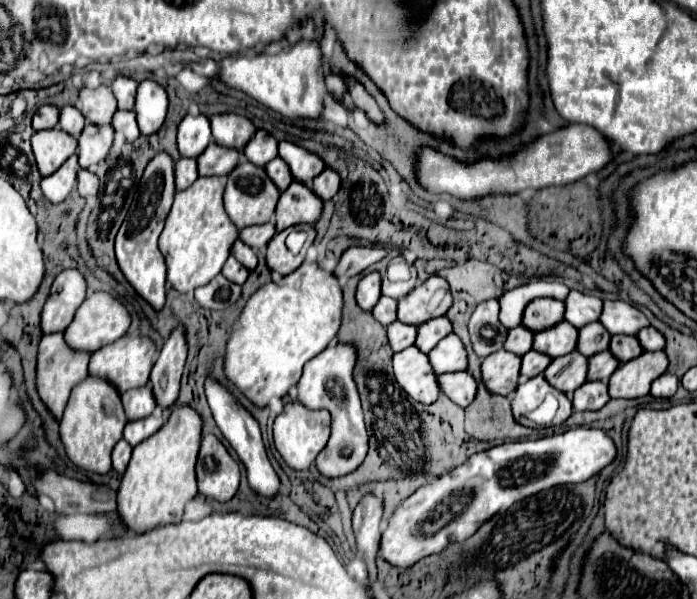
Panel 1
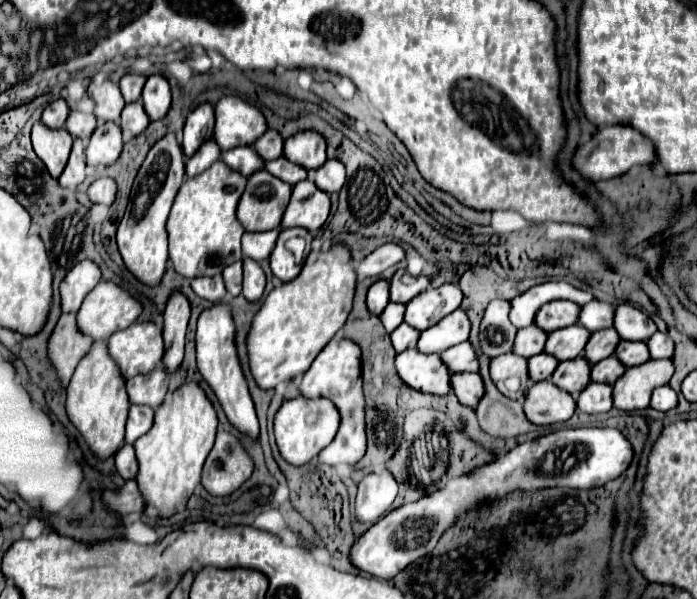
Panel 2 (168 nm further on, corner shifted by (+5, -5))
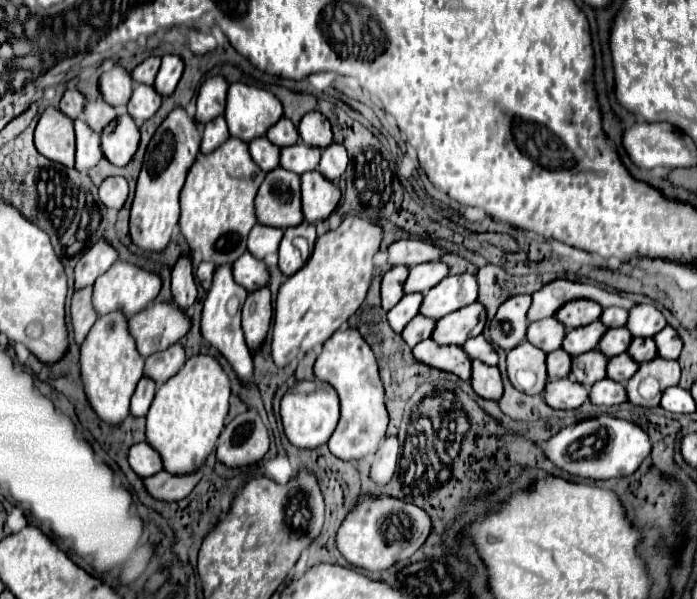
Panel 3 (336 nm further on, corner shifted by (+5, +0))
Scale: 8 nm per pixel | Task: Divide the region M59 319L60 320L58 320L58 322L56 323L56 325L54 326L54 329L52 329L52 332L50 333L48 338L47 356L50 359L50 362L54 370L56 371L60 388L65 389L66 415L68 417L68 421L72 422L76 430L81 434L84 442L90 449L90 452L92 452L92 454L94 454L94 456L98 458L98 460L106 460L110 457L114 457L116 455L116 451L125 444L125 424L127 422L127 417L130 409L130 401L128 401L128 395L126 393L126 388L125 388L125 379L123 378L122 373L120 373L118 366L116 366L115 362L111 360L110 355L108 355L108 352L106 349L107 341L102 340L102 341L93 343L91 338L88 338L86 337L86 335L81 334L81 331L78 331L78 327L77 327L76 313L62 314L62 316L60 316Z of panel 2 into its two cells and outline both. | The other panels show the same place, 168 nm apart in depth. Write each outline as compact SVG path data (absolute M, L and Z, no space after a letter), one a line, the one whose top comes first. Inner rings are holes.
M76 313L62 314L47 342L47 356L56 371L60 388L66 389L80 359L90 352L91 338L78 331Z
M105 340L92 343L90 352L80 359L65 389L68 421L72 422L98 460L114 457L116 451L125 444L125 424L130 409L125 379L108 355L106 344Z

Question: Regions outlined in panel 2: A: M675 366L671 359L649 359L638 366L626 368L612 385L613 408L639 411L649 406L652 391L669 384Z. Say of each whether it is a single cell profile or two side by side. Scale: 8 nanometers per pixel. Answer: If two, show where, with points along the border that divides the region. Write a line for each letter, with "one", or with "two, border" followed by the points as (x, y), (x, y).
A: one

